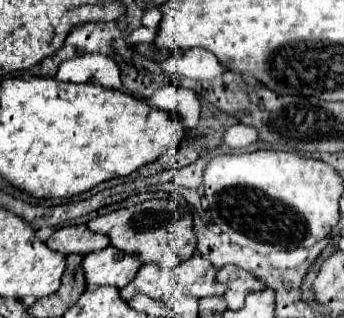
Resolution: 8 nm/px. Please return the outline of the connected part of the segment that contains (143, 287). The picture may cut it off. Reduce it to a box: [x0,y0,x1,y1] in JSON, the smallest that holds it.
[121,265,161,301]

